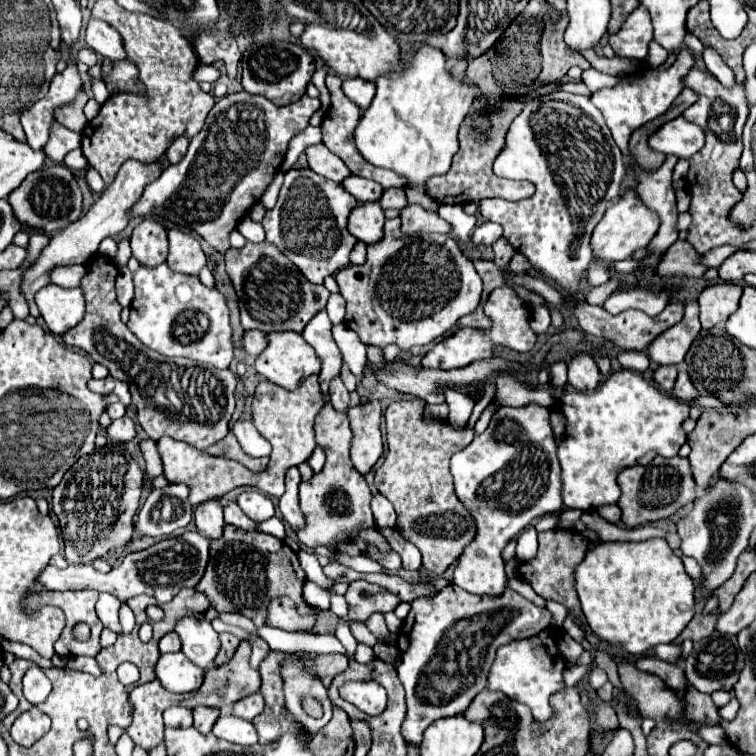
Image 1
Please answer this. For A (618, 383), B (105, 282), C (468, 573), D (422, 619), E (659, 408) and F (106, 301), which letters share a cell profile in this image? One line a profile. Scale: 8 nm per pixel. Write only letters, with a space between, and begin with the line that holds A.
A E
B F
C
D

